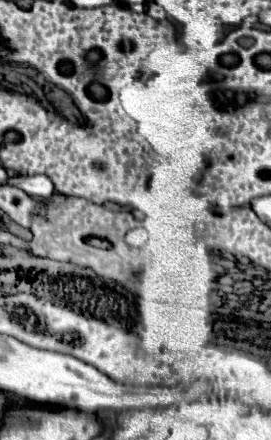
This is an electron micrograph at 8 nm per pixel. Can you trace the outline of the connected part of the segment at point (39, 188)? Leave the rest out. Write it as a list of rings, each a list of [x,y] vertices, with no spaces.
[[[24,176],[18,180],[18,186],[32,198],[48,198],[54,192],[54,184],[48,176]]]

